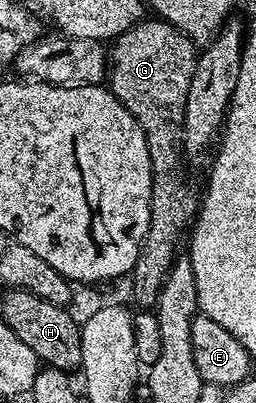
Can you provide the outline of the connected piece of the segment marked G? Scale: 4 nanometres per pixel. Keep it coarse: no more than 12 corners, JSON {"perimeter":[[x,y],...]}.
{"perimeter":[[147,17],[109,47],[109,89],[145,133],[151,212],[135,299],[159,302],[197,215],[181,124],[196,44]]}

